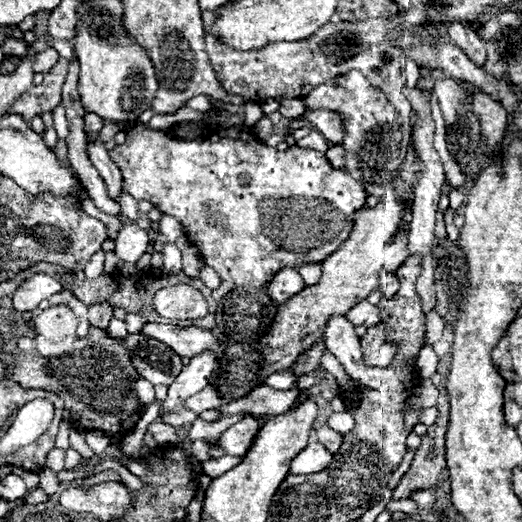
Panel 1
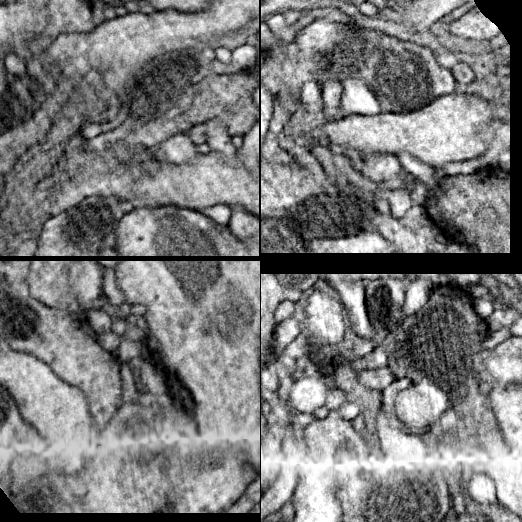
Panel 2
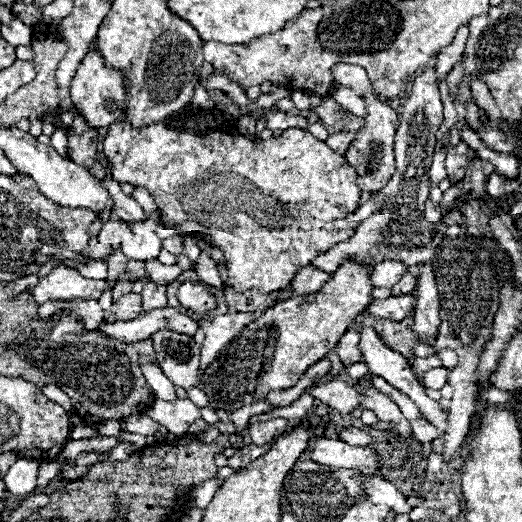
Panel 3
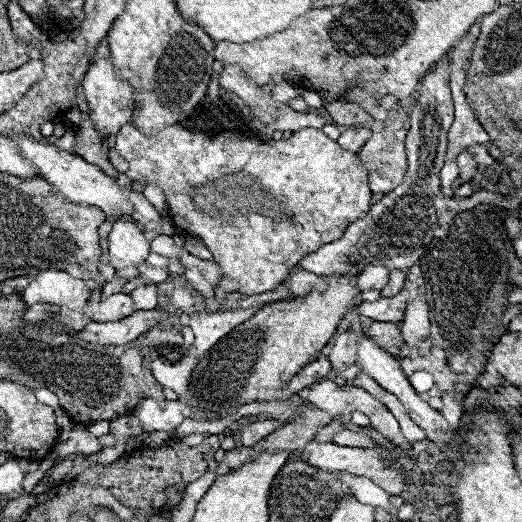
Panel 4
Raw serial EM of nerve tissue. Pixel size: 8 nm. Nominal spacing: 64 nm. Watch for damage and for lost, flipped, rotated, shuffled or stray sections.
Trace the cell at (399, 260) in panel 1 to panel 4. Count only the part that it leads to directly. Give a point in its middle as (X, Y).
(376, 278)

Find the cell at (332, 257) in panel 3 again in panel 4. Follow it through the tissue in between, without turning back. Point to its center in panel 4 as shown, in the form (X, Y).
(395, 233)

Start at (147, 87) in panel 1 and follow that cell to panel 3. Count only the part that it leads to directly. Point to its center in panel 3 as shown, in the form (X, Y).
(99, 95)

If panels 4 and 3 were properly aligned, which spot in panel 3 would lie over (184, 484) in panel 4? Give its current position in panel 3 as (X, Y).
(195, 483)

